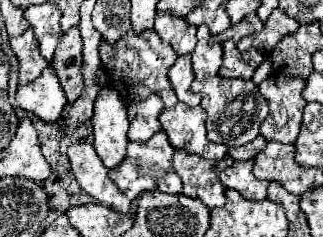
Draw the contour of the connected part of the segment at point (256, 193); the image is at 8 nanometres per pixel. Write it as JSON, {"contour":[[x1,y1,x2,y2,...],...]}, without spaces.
{"contour":[[236,161,232,167,220,173,220,181,224,187,238,191,248,201,264,201,266,199,266,181,258,181,252,175,252,161]]}

